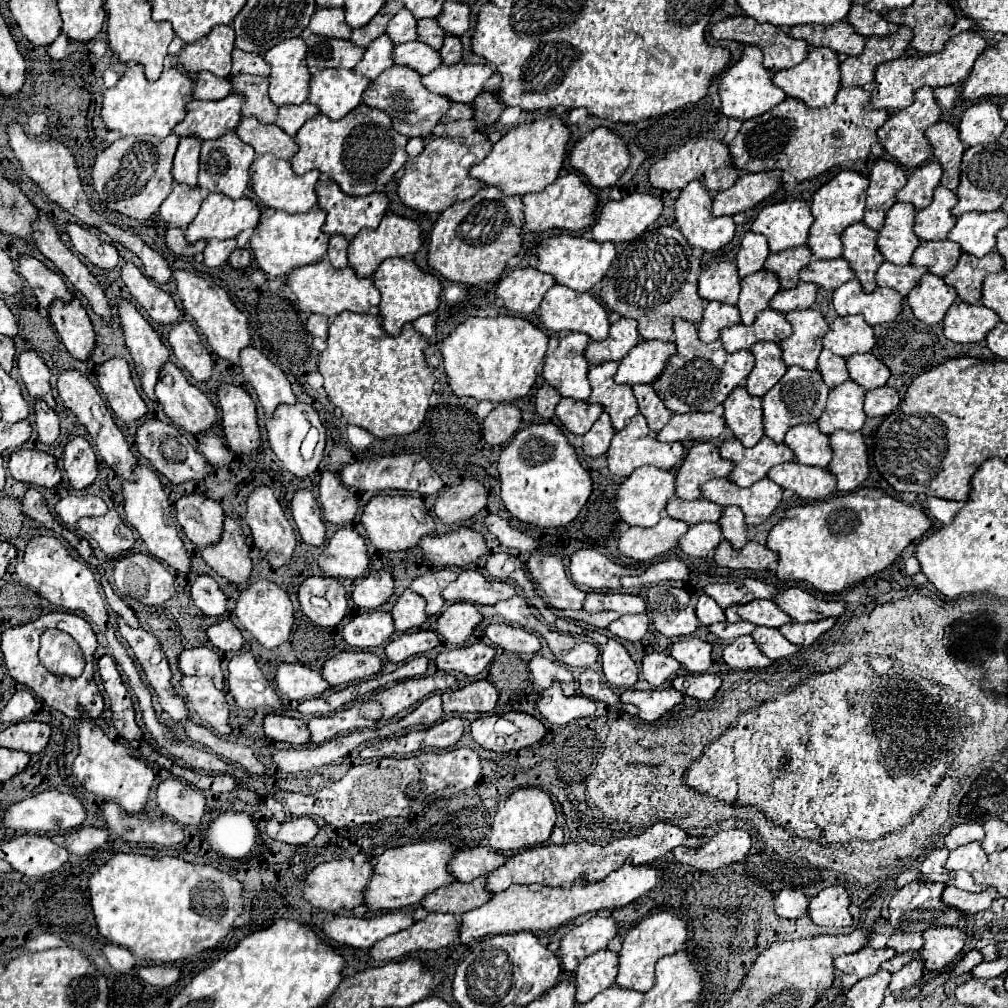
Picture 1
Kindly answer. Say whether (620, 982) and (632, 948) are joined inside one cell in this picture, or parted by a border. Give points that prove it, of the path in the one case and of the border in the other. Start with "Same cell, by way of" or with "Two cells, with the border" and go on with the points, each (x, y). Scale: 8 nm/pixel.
Same cell, by way of (628, 967)

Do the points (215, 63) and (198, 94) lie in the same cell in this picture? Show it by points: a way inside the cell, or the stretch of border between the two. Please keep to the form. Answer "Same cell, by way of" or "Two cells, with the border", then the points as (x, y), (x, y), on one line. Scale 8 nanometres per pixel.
Two cells, with the border (197, 74), (199, 72), (207, 71), (208, 73), (211, 73), (212, 75), (215, 75), (219, 78), (228, 77)

